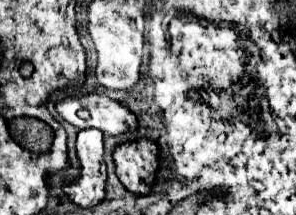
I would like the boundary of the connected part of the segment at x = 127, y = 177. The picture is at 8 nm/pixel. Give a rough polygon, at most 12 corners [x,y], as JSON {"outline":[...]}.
{"outline":[[121,143],[113,159],[129,193],[153,191],[161,163],[159,145]]}

